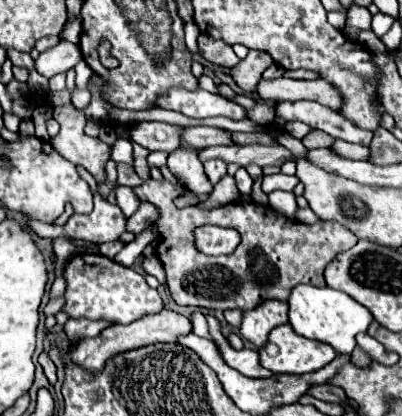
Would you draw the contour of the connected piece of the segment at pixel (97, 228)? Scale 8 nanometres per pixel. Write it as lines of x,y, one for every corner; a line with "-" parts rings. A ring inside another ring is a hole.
100,191
94,193
94,209
88,215
72,215
66,225
44,225
38,221
30,219
32,229
46,239
56,239
56,237
70,237
78,239
80,243
94,243
102,245
108,241
120,239
120,235
126,231
126,217
120,211
116,203
110,199
102,197

